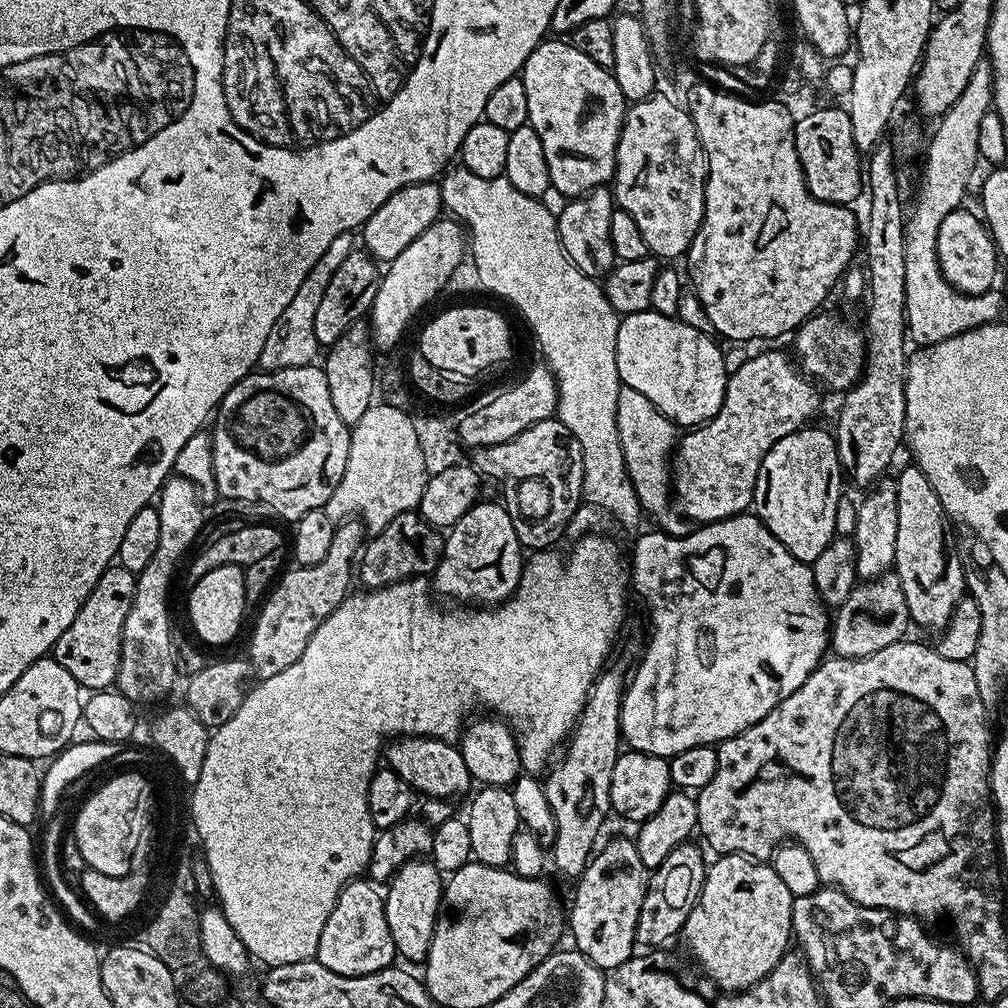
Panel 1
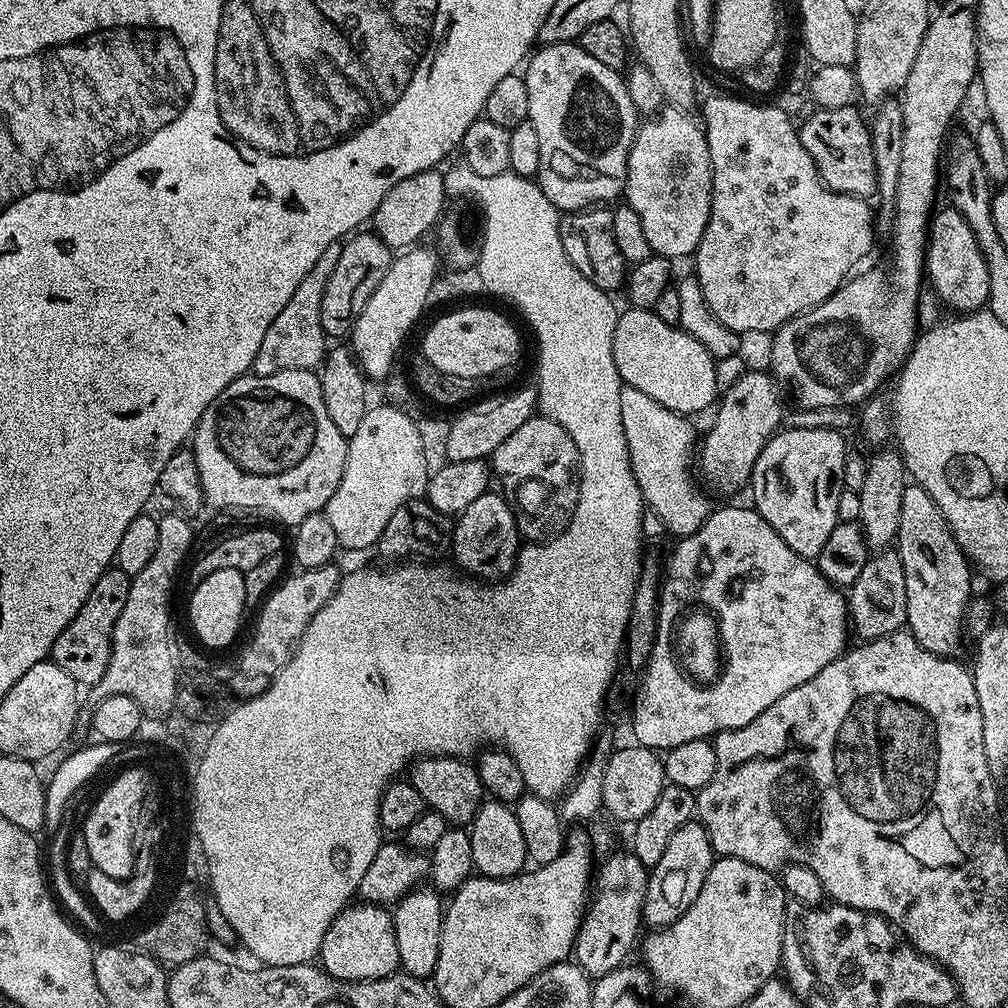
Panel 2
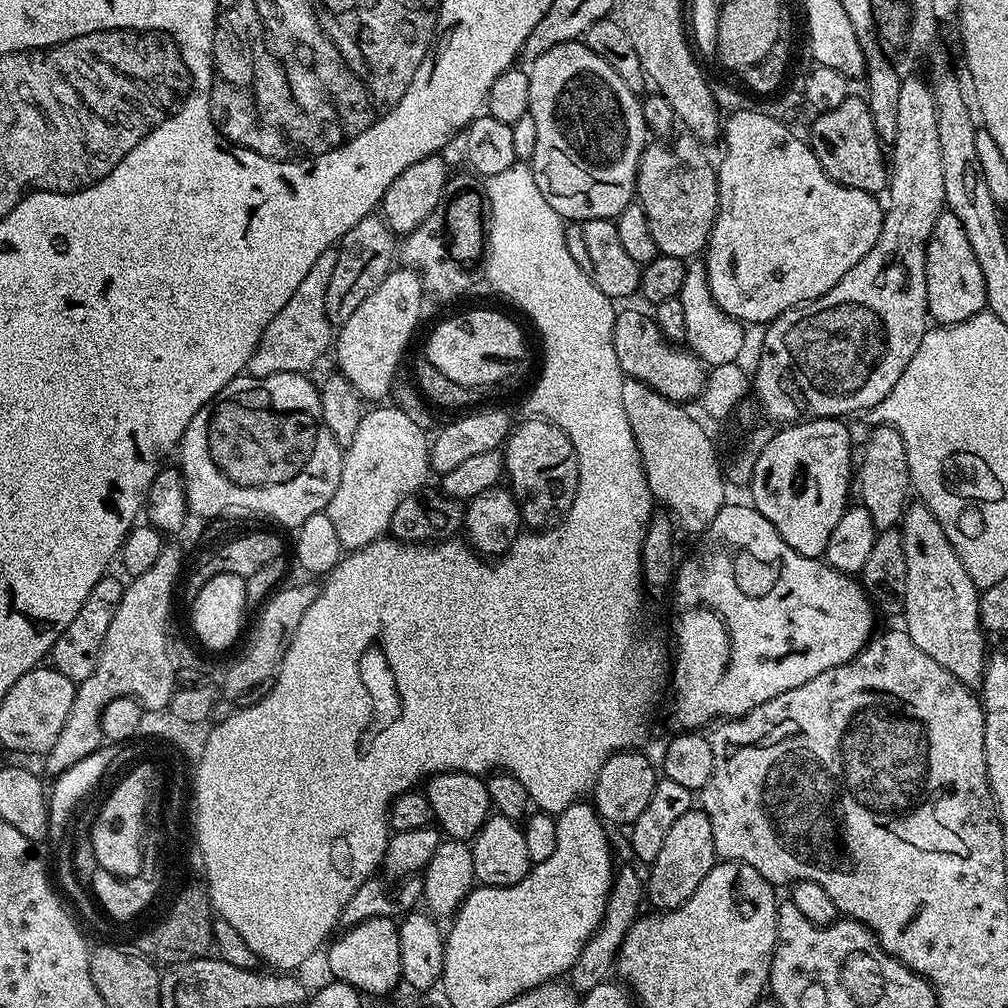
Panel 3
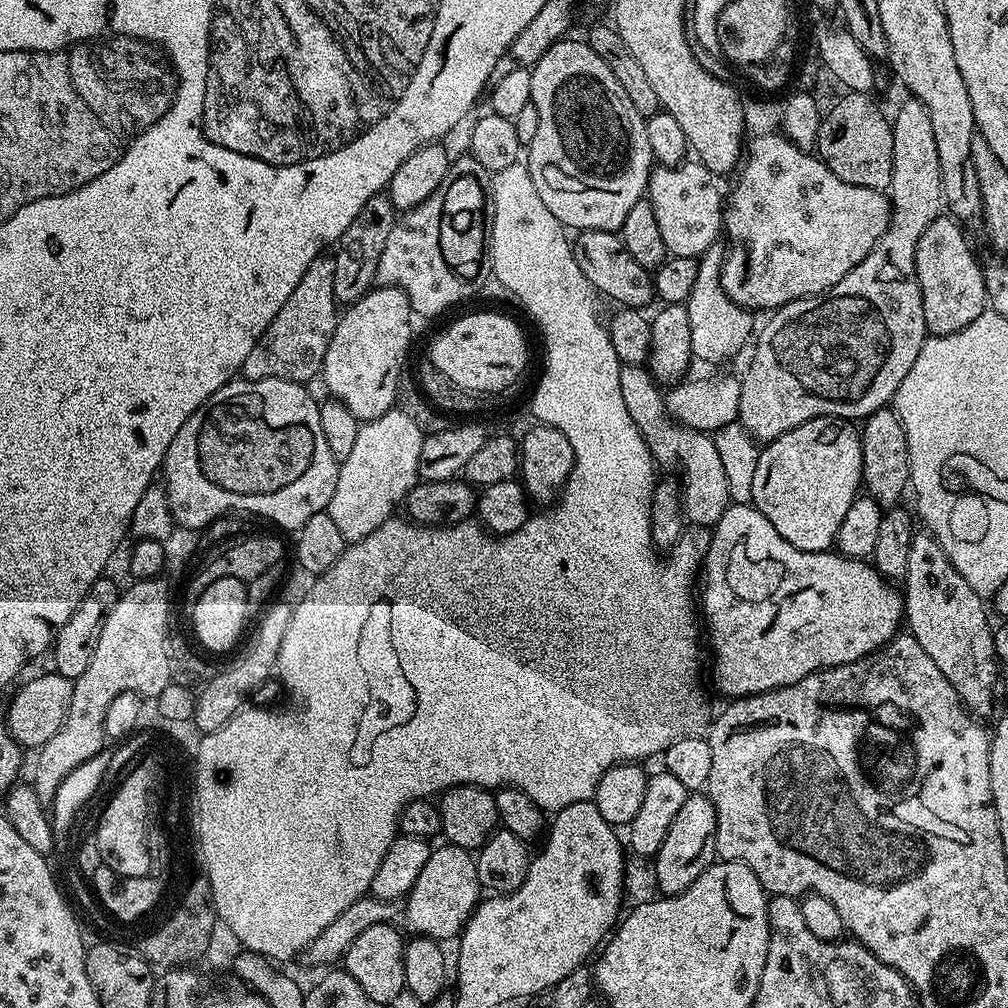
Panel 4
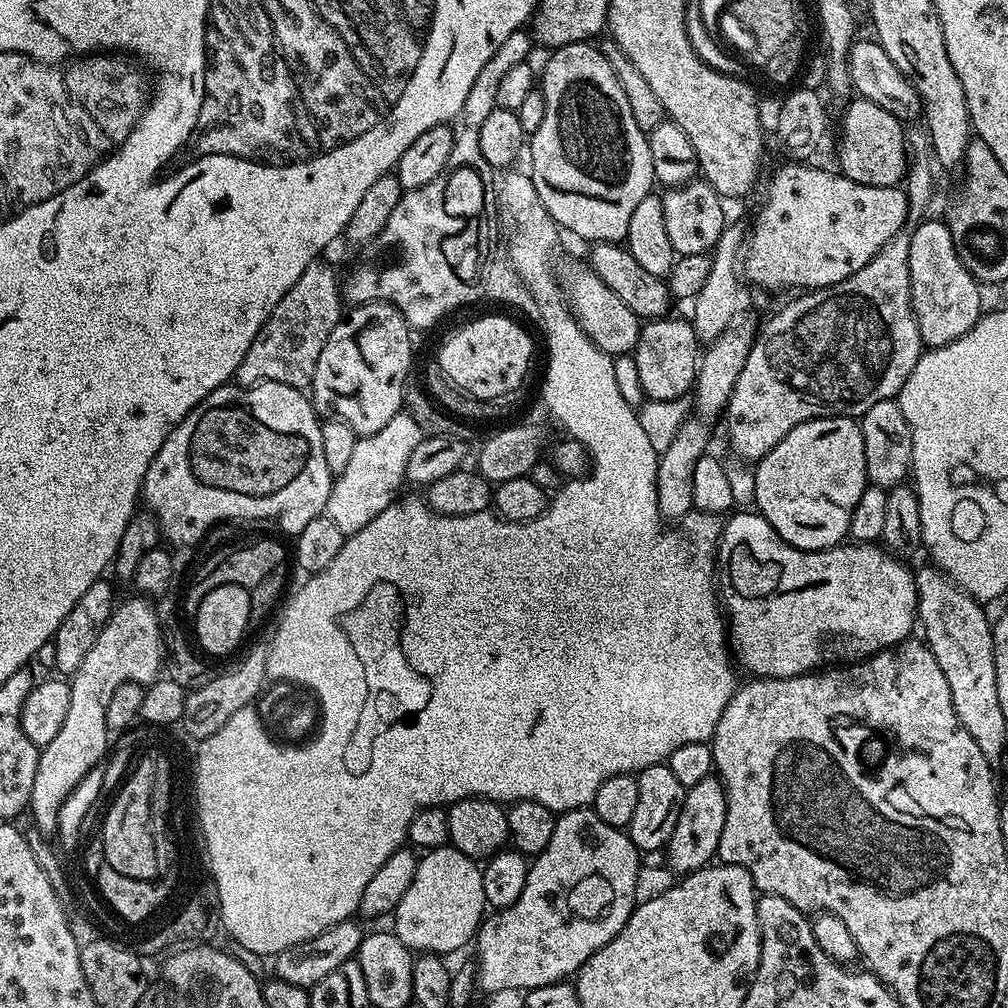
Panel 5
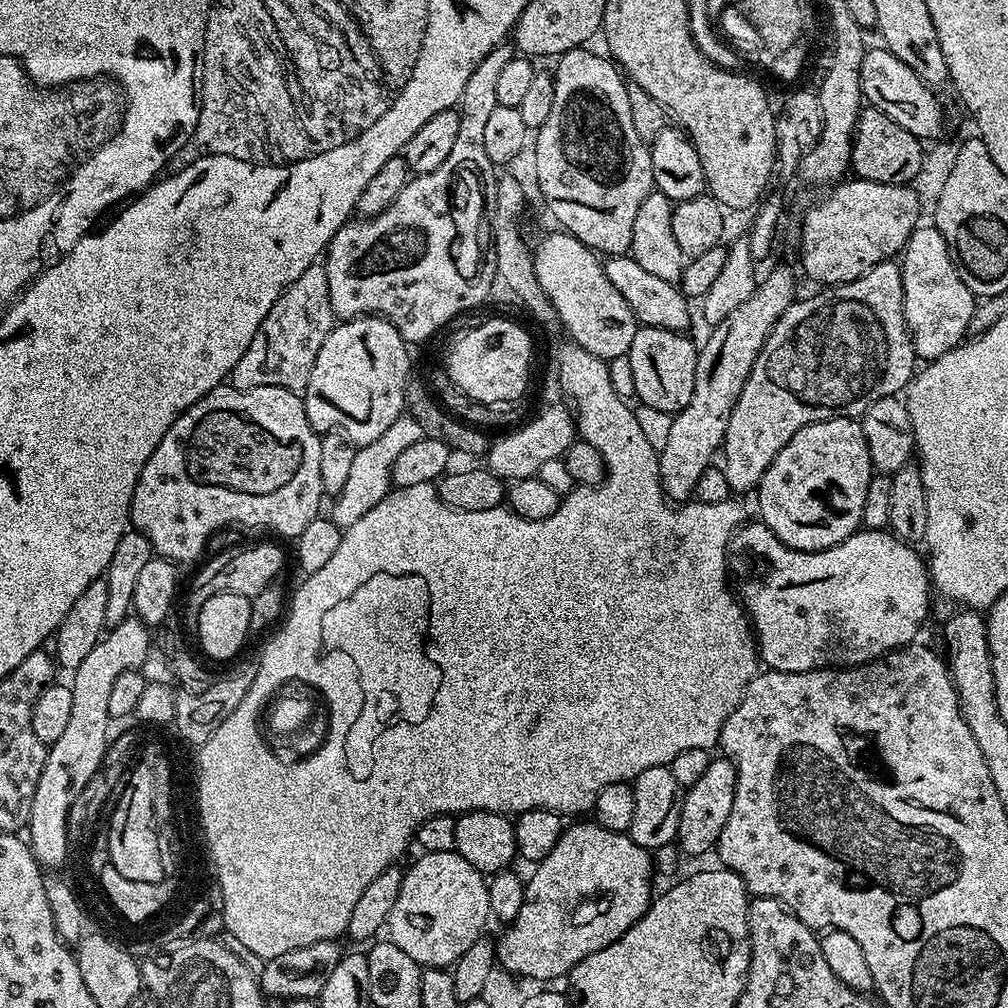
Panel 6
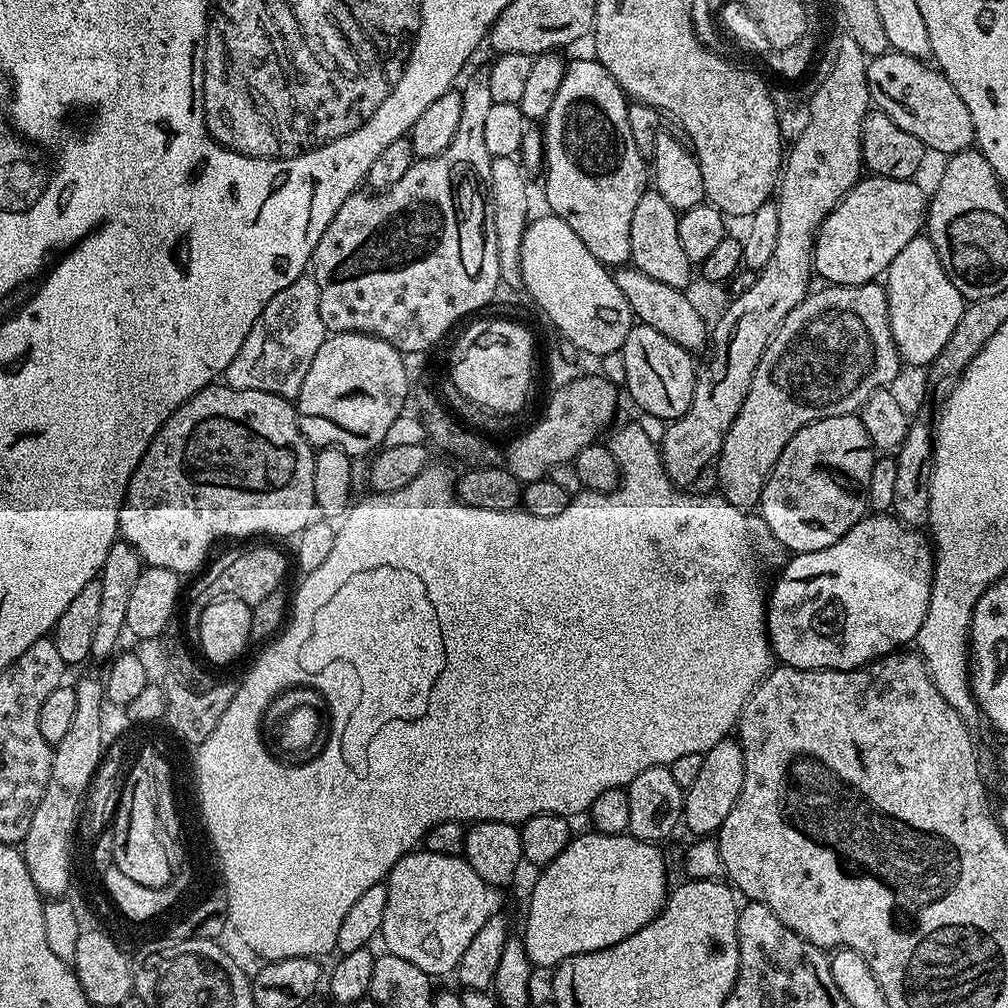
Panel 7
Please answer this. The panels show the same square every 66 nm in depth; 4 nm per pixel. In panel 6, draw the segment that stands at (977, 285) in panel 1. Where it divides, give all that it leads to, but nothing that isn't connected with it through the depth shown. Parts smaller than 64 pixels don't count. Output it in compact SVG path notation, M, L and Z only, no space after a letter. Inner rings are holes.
M917 226L904 243L899 257L904 295L904 321L912 335L912 345L921 361L936 360L965 343L978 298L958 278L946 238L934 226Z

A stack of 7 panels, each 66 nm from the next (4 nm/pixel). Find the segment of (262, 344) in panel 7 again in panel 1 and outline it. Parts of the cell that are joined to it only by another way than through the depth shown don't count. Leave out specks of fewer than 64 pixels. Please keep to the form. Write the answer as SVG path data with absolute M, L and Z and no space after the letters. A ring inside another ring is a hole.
M352 232L338 234L338 238L334 238L334 242L330 242L330 247L322 253L322 258L314 262L310 274L306 274L302 286L298 286L298 291L294 294L294 299L286 305L286 310L282 310L282 315L279 316L278 322L274 322L270 335L266 337L266 343L262 345L259 367L263 371L277 372L294 366L306 366L317 359L322 345L314 338L314 314L326 294L326 286L330 286L330 278L354 251L352 238Z

